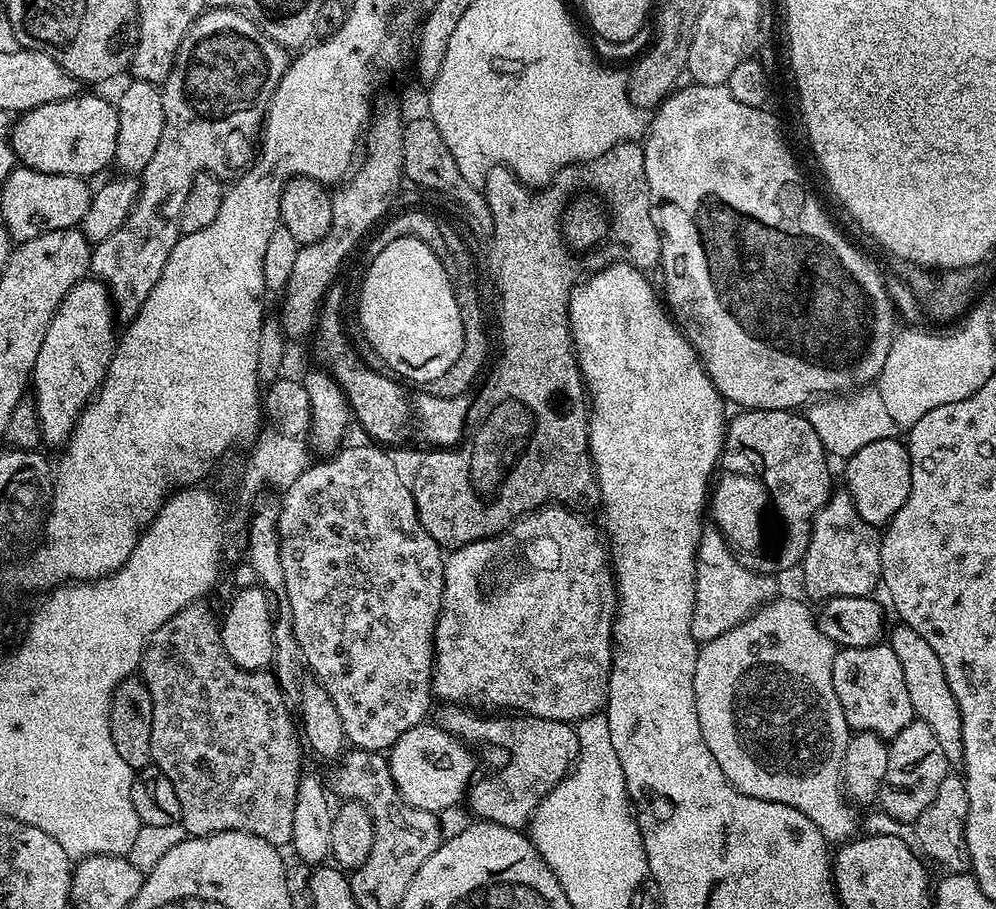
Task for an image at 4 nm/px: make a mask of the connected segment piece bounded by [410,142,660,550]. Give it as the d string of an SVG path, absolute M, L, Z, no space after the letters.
M625 142L614 146L606 154L600 155L598 158L587 162L581 162L578 164L568 164L564 168L561 168L556 173L556 177L553 178L548 185L544 188L537 188L535 190L519 183L516 179L516 175L511 172L509 168L505 168L504 165L499 164L494 168L489 168L487 175L484 176L484 183L482 185L482 191L484 197L488 200L490 206L490 214L494 218L494 234L490 238L490 245L492 244L492 260L496 263L496 284L500 287L500 340L504 343L504 349L500 352L500 357L496 360L496 365L492 368L492 373L483 377L482 383L484 385L480 388L480 393L475 393L472 396L472 405L468 411L468 417L464 423L464 437L460 440L459 444L455 448L441 448L439 450L428 450L423 454L424 457L420 460L420 465L416 468L416 477L411 477L410 487L412 490L412 497L416 503L416 513L418 518L422 522L422 526L426 526L426 530L430 534L430 538L434 538L439 542L441 549L455 550L461 548L463 544L469 544L470 542L478 542L484 540L487 536L496 536L500 532L505 532L508 528L511 528L521 516L527 516L529 512L534 512L538 508L545 506L563 506L573 510L584 510L580 508L592 508L595 509L600 502L600 491L598 490L598 482L596 481L596 469L592 466L592 458L588 454L588 413L590 411L589 405L586 403L586 389L584 387L584 376L580 373L580 367L576 365L576 354L572 347L572 332L568 329L568 303L570 302L570 294L573 288L576 287L578 281L585 275L585 273L591 274L594 272L601 272L609 264L618 264L621 262L627 262L635 266L635 268L641 270L649 270L648 268L657 267L660 264L660 231L656 229L656 223L652 217L652 203L650 202L650 186L646 182L646 170L644 169L644 149L639 143Z

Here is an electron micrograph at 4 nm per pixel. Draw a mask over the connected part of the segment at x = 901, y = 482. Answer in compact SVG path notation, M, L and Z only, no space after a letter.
M903 439L870 442L846 460L843 487L866 522L887 526L910 494L910 454Z

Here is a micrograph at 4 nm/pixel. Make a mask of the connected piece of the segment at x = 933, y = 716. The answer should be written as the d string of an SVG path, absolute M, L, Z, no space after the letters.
M897 623L897 628L887 633L886 642L894 650L898 662L902 665L902 675L906 678L906 690L910 690L910 706L915 719L924 720L934 730L942 751L946 754L949 765L956 766L963 761L962 750L962 714L958 710L958 702L954 702L954 694L950 690L950 682L946 682L946 674L942 670L942 662L938 654L918 630L909 624Z

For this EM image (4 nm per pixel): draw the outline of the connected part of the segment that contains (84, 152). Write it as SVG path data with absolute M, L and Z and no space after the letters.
M77 94L50 102L46 106L31 108L11 125L12 152L23 167L46 174L66 174L92 178L116 156L118 142L118 114L110 99Z

